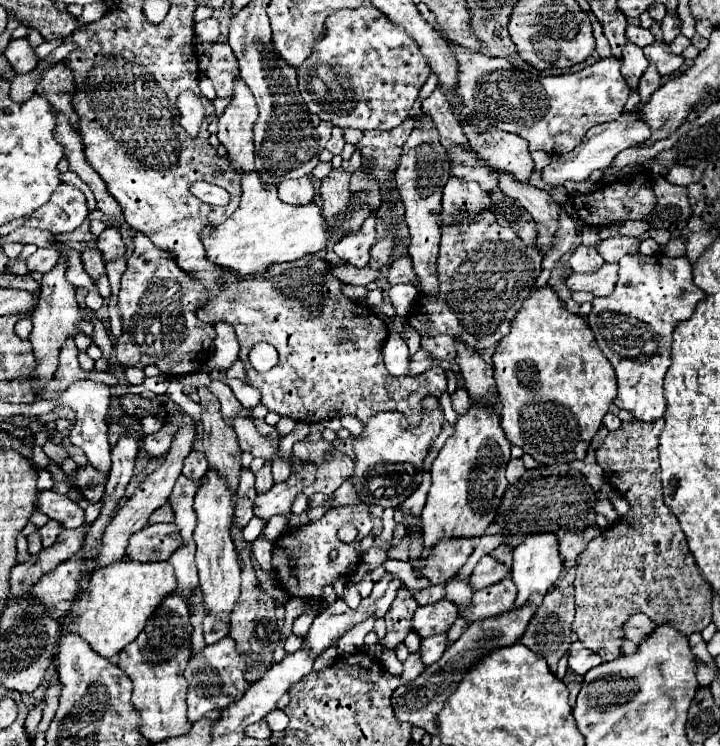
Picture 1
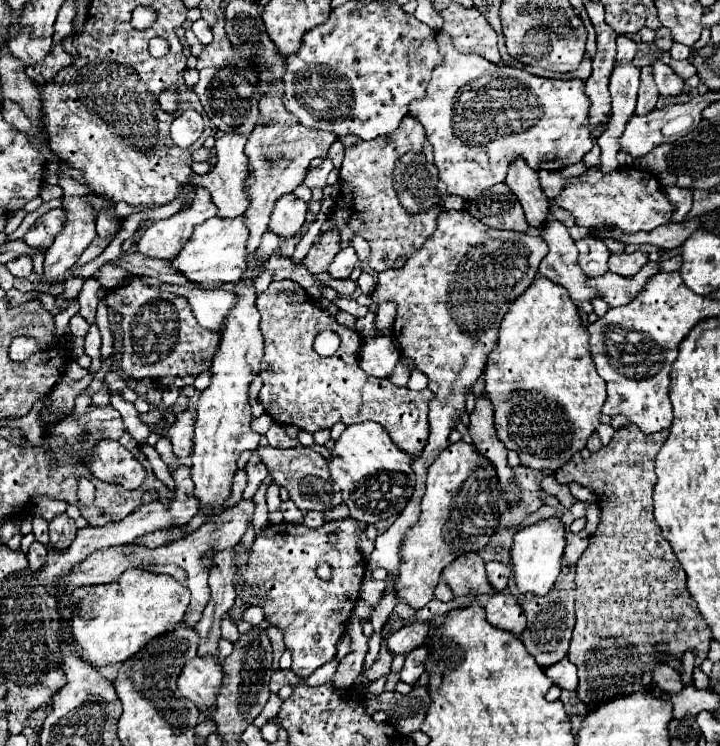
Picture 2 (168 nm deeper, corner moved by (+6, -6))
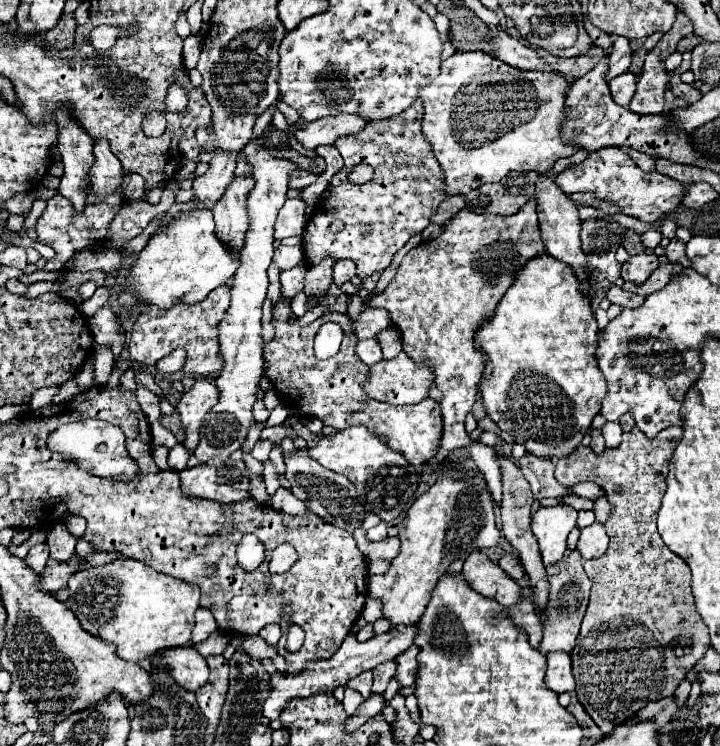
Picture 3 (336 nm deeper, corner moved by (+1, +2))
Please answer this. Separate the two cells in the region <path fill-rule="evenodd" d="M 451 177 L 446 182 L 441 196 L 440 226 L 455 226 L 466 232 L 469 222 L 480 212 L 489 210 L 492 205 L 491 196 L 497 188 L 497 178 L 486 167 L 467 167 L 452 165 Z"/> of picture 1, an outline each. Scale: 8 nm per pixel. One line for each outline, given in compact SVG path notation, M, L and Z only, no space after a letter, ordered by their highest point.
M452 165L451 174L455 177L465 179L465 181L475 181L479 183L484 191L494 193L497 188L497 178L486 167L467 167L464 165Z
M451 175L441 196L440 226L455 226L461 232L466 232L473 218L489 210L492 194L484 191L475 181L465 181Z

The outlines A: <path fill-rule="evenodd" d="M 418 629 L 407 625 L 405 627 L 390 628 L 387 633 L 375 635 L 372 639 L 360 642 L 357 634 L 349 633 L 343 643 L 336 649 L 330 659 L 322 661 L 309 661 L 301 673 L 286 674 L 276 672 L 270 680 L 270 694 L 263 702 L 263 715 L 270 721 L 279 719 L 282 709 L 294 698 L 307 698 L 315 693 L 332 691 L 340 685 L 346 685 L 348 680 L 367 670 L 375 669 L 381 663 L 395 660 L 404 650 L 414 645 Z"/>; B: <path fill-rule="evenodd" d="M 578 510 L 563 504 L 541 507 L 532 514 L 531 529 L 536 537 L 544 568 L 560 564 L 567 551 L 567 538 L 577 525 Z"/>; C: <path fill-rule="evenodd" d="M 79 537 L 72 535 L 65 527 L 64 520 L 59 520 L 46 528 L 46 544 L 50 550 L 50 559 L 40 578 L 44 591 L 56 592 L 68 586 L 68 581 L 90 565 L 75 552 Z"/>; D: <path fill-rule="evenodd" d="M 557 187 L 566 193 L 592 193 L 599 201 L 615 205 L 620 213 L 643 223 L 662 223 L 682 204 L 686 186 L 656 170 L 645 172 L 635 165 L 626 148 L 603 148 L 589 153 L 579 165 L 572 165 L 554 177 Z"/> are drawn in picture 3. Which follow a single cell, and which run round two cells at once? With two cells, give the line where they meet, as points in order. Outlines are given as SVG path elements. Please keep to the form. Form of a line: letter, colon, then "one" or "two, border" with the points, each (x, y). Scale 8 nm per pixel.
A: one
B: one
C: two, border (75, 552), (68, 560), (50, 559)
D: one

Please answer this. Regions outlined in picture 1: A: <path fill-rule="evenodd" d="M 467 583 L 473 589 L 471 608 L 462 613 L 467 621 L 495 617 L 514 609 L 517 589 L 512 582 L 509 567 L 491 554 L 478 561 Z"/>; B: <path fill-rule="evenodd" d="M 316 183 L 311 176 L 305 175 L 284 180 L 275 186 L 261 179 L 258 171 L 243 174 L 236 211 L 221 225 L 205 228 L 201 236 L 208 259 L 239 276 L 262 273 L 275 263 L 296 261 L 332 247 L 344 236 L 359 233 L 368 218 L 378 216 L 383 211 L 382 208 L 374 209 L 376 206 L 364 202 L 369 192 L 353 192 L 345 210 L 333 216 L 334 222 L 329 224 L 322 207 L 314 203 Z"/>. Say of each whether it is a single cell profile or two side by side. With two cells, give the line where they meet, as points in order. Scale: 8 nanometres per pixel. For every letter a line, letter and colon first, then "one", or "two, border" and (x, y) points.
A: two, border (509, 575), (491, 584), (473, 592)
B: two, border (277, 186), (277, 195), (285, 202), (303, 204), (313, 200)

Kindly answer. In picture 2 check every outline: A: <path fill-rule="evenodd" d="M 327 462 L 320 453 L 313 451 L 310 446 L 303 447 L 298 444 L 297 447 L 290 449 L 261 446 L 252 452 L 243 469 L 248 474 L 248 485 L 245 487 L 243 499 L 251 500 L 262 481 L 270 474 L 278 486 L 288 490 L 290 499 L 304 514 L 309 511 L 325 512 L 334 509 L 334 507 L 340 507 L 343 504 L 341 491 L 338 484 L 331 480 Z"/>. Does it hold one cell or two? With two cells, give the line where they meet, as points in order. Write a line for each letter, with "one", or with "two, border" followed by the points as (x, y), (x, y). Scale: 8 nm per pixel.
A: two, border (253, 452), (261, 459), (269, 473)

